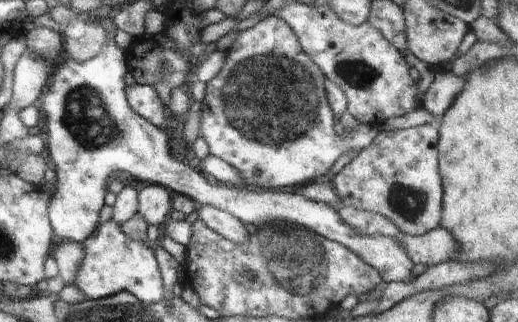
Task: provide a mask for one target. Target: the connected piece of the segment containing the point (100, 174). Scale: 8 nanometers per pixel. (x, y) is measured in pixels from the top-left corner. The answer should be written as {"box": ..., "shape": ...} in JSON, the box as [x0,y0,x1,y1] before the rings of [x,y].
{"box":[35,31,414,283],"shape":[[[107,31],[107,44],[89,61],[77,63],[67,57],[61,60],[49,83],[41,90],[35,105],[46,113],[46,159],[54,162],[58,181],[47,206],[48,220],[55,241],[70,239],[86,242],[96,231],[104,207],[106,179],[110,175],[129,177],[160,185],[170,193],[190,197],[202,206],[220,209],[241,223],[254,226],[292,224],[310,233],[344,245],[362,261],[374,267],[384,282],[411,283],[414,265],[397,237],[363,235],[352,230],[339,217],[338,207],[308,200],[301,194],[236,188],[222,183],[212,185],[205,175],[173,158],[169,152],[169,130],[152,126],[135,113],[126,98],[124,78],[129,73],[125,51],[115,45],[115,31]]]}

